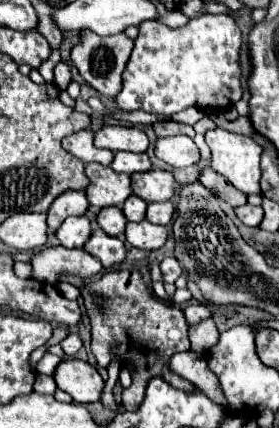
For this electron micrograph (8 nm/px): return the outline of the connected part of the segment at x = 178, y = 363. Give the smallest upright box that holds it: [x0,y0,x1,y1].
[167,351,221,401]

